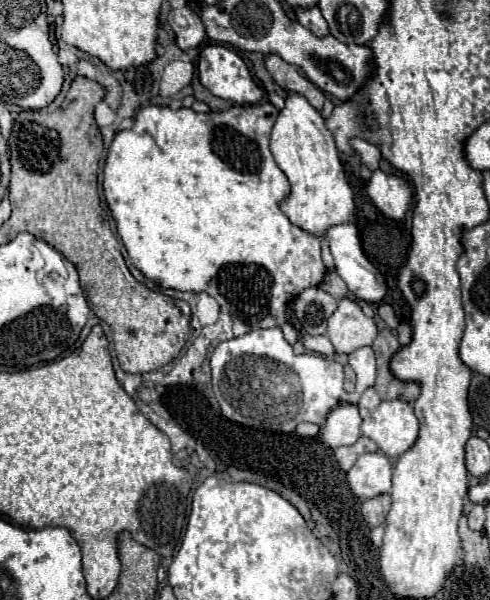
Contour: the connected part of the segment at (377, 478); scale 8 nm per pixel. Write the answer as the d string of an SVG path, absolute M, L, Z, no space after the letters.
M365 453L347 473L347 483L355 497L371 499L391 491L391 463L383 453Z

